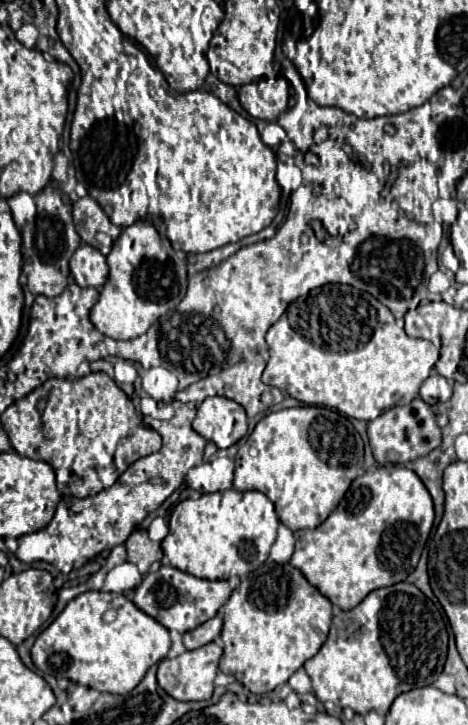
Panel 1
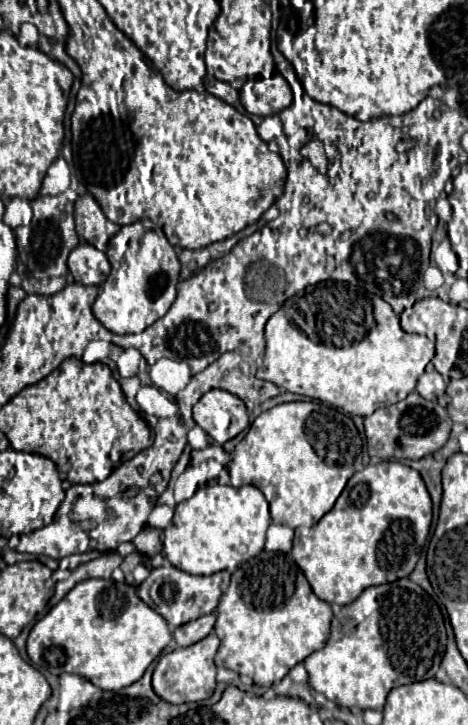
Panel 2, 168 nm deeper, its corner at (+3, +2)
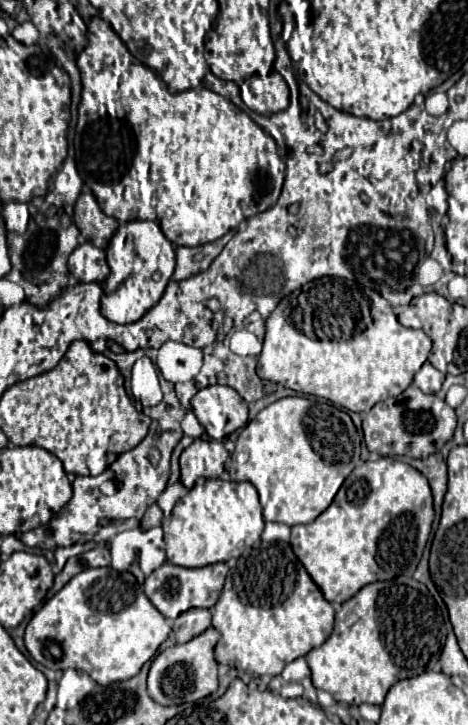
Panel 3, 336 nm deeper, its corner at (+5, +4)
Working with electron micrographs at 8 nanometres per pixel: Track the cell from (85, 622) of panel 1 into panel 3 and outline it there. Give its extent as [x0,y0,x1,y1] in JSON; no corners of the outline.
[26,567,170,685]

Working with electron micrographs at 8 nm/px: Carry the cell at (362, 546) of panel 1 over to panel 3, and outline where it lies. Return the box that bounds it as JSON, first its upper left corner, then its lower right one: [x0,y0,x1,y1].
[290,457,434,603]

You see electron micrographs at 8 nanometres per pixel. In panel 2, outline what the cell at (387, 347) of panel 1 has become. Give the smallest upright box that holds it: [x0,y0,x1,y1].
[256,295,434,416]

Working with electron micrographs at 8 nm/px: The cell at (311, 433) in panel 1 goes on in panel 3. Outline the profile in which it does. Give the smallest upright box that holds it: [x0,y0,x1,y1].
[230,397,362,527]

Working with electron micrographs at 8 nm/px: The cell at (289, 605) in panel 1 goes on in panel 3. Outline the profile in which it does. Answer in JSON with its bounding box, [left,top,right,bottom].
[212,543,334,675]

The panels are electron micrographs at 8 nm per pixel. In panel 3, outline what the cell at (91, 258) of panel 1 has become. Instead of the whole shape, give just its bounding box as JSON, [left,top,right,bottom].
[68,243,110,283]

